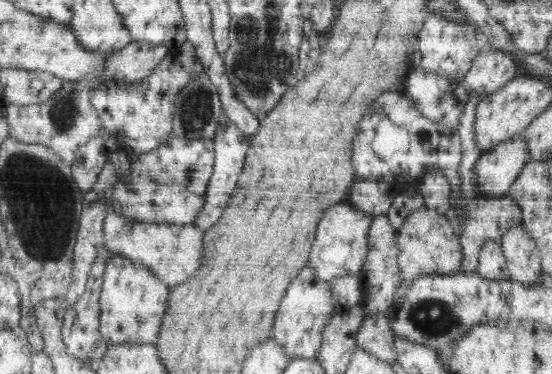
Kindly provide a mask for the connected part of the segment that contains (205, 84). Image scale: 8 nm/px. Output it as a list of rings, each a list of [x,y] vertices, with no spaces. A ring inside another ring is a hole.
[[[189,39],[176,50],[178,61],[189,73],[189,84],[181,90],[175,108],[172,132],[181,138],[187,139],[211,139],[215,138],[216,128],[219,125],[222,113],[222,105],[218,89],[212,84],[210,77],[203,70],[203,65],[196,55],[194,44]]]

